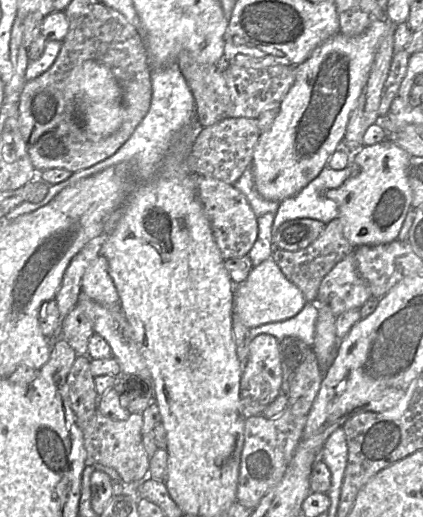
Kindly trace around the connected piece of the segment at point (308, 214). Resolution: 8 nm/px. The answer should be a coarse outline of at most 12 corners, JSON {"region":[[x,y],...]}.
{"region":[[325,166],[295,196],[279,203],[272,237],[284,222],[299,218],[326,225],[339,216],[326,196],[351,175]]}

